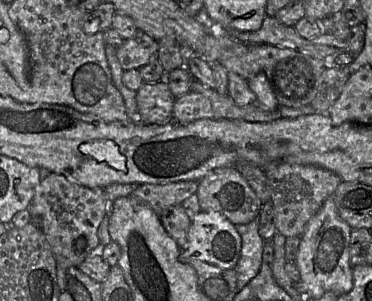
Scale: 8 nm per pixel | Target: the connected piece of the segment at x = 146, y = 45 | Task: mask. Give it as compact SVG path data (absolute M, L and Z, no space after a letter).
M139 31L135 37L123 41L116 49L116 57L123 71L139 69L150 62L157 50L158 41Z

